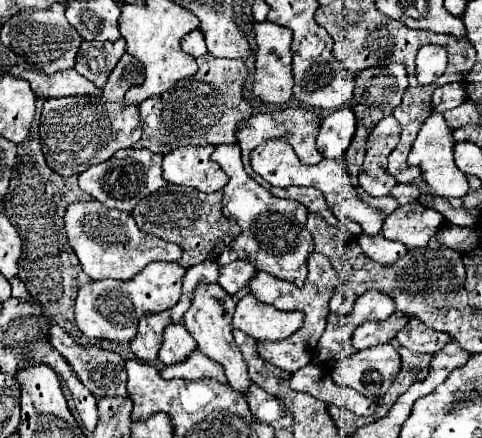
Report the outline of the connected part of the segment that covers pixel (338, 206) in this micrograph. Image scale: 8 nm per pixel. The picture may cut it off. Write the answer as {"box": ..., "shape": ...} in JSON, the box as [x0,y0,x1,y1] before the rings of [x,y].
{"box":[250,138,384,234],"shape":[[[278,138],[278,140],[266,140],[260,146],[256,146],[252,150],[252,154],[250,154],[250,162],[252,162],[254,172],[260,174],[272,186],[278,186],[278,188],[288,188],[288,186],[314,186],[314,188],[318,188],[324,194],[324,198],[326,198],[326,202],[328,202],[328,206],[330,206],[330,210],[334,212],[336,218],[340,218],[340,220],[344,220],[344,218],[356,220],[364,228],[366,234],[378,234],[380,232],[384,214],[380,214],[378,210],[366,206],[358,198],[358,194],[356,194],[356,190],[354,190],[354,186],[350,182],[350,176],[346,172],[344,158],[336,158],[336,160],[326,158],[326,160],[322,160],[316,166],[306,166],[306,164],[302,164],[298,160],[298,156],[290,148],[290,144],[286,140],[282,140],[282,138]]]}

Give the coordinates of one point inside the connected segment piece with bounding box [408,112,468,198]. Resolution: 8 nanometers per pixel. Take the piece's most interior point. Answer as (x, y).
(432, 152)

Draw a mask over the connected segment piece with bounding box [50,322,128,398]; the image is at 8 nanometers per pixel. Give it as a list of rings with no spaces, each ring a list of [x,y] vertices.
[[[50,324],[50,340],[54,344],[54,348],[70,362],[72,370],[78,374],[78,378],[82,380],[82,384],[98,398],[102,396],[128,396],[126,392],[126,368],[124,368],[124,360],[120,354],[112,352],[112,350],[106,350],[102,342],[96,342],[92,346],[82,346],[82,344],[76,344],[72,340],[72,336],[68,332],[64,332],[60,326]]]

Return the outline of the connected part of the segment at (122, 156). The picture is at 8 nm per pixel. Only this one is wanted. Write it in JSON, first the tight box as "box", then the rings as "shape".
{"box":[78,148,166,212],"shape":[[[122,148],[110,160],[92,165],[86,172],[78,174],[78,186],[84,192],[102,202],[106,208],[116,208],[122,212],[132,212],[142,196],[162,188],[164,184],[166,180],[162,178],[162,156],[146,148]]]}

